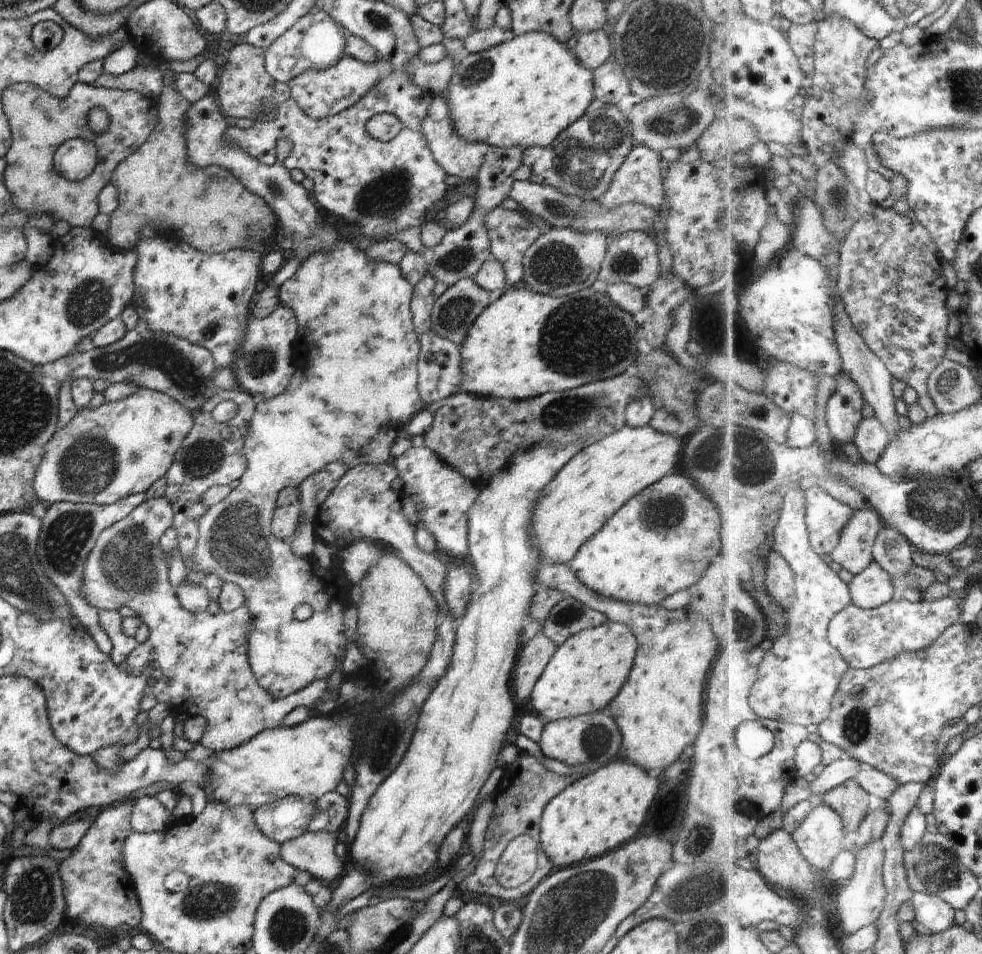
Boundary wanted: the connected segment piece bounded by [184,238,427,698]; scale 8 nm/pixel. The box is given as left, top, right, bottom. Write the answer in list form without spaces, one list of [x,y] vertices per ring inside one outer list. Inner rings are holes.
[[[342,240],[335,244],[331,251],[322,251],[307,256],[307,259],[299,266],[291,279],[285,281],[279,288],[279,299],[281,304],[294,312],[297,318],[298,336],[292,342],[292,359],[295,367],[290,384],[287,389],[278,396],[271,399],[257,400],[254,414],[249,422],[249,431],[246,435],[243,453],[247,460],[245,473],[239,478],[239,485],[230,491],[230,494],[218,504],[212,505],[200,519],[199,537],[197,547],[190,563],[184,563],[187,568],[196,565],[207,577],[218,575],[224,583],[234,583],[240,586],[245,595],[245,605],[251,614],[251,631],[247,637],[247,659],[250,668],[258,681],[258,684],[267,690],[274,698],[282,698],[289,694],[301,691],[311,682],[327,679],[336,670],[336,661],[342,661],[345,656],[346,640],[343,616],[344,605],[340,600],[328,599],[328,590],[334,588],[334,584],[324,584],[322,580],[332,580],[336,574],[331,567],[321,567],[316,560],[310,560],[302,555],[294,554],[293,548],[282,539],[272,535],[271,520],[279,492],[282,489],[297,488],[297,486],[311,474],[320,472],[328,463],[340,461],[348,469],[359,464],[377,465],[388,463],[391,458],[391,446],[395,441],[394,436],[403,434],[404,426],[420,411],[427,408],[425,402],[420,398],[417,387],[417,362],[419,359],[419,335],[413,325],[411,313],[411,300],[414,296],[413,286],[404,278],[399,265],[394,263],[378,263],[366,256],[363,249],[359,249],[353,240]],[[300,604],[309,604],[313,610],[312,616],[305,621],[300,621],[294,616],[295,608]]]

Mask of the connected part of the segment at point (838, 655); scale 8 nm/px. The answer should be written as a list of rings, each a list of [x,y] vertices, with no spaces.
[[[788,491],[782,516],[774,530],[779,557],[797,574],[797,601],[789,608],[788,632],[774,642],[759,666],[759,677],[751,690],[751,707],[763,718],[773,721],[821,725],[832,716],[834,699],[841,688],[850,663],[829,639],[829,625],[847,605],[853,604],[850,585],[832,570],[813,547],[807,518],[807,491]]]

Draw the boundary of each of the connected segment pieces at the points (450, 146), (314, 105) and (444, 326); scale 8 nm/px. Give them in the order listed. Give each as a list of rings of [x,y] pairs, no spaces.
[[[444,96],[433,97],[421,127],[433,157],[448,174],[458,176],[464,182],[472,182],[476,179],[479,168],[485,161],[483,146],[478,143],[469,143],[453,129]]]
[[[344,55],[334,66],[322,70],[307,70],[287,82],[291,98],[300,110],[314,120],[338,114],[357,103],[382,78],[378,61],[368,63]]]
[[[473,278],[459,280],[435,300],[431,310],[431,328],[440,336],[460,346],[465,340],[470,325],[490,303],[492,303],[492,293],[478,286]]]

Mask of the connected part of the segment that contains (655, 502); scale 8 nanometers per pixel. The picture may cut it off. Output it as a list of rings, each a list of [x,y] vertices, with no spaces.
[[[682,471],[663,476],[658,482],[635,494],[603,524],[578,550],[570,570],[584,586],[601,597],[625,603],[660,605],[670,595],[688,590],[701,578],[712,562],[721,561],[720,519],[717,507]]]

